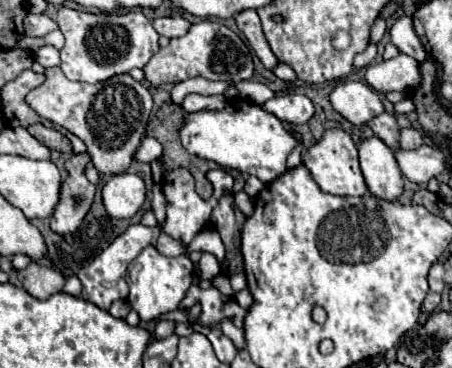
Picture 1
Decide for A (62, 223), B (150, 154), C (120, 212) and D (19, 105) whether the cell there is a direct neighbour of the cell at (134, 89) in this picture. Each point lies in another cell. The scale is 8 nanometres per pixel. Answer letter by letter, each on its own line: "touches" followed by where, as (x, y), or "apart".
A: touches (89, 155)
B: touches (136, 148)
C: touches (117, 173)
D: touches (29, 105)

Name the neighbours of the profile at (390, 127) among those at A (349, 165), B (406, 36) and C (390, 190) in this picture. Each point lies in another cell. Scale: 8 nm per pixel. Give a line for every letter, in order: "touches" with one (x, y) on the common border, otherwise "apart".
A: apart
B: apart
C: touches (382, 140)

